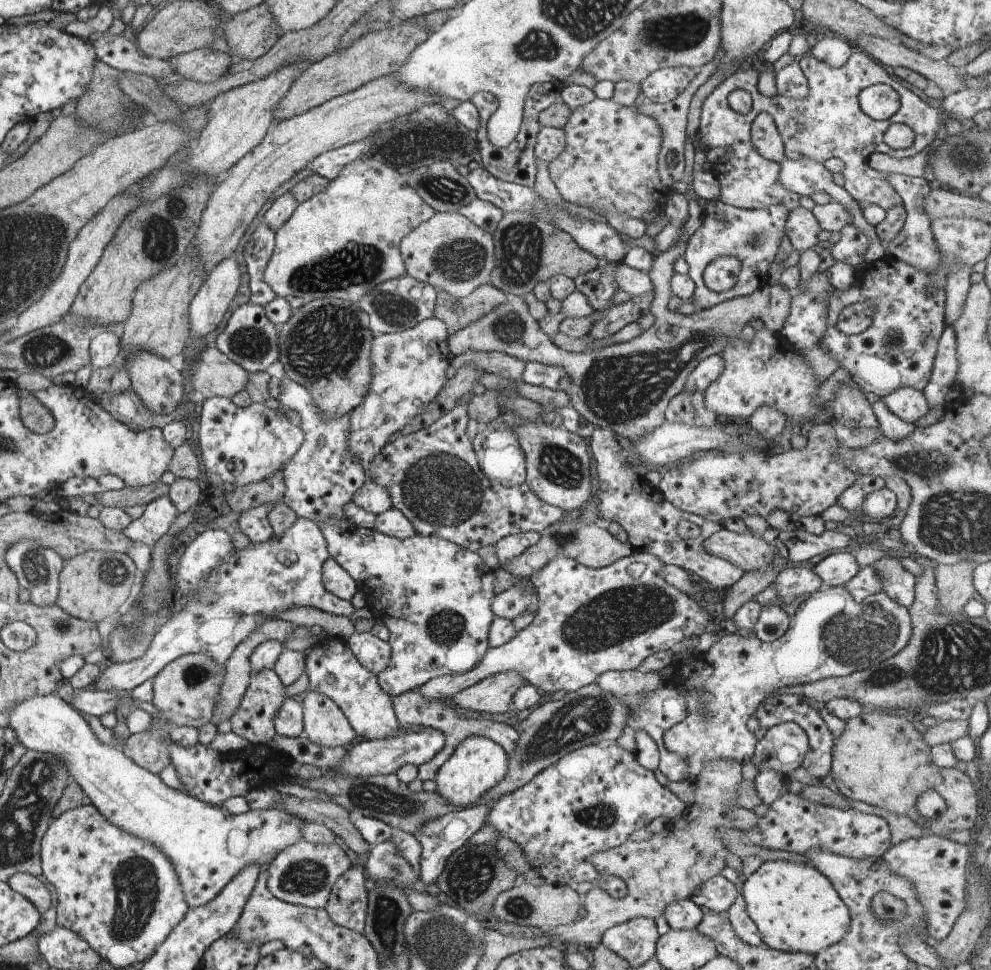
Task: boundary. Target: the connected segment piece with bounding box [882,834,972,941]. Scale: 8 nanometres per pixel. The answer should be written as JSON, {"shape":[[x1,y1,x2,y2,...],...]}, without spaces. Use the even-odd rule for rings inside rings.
{"shape":[[928,834,892,845,882,856,893,873,910,879,925,906,928,932,933,941,944,938,954,929,956,918,965,904,966,872,971,867,972,847,954,842,946,836]]}

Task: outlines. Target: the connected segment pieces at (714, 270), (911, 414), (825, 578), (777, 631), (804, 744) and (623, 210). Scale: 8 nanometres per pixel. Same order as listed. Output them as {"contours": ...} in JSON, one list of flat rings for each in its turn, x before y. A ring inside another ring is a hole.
{"contours":[[[720,256,703,268,704,283,713,292,722,293,734,287,742,262,736,256]],[[912,387,892,391,882,400,890,412,909,423,914,423,918,418,924,417,930,409,923,391]],[[852,549,834,552,813,568,824,587,838,587,849,582,860,570]],[[766,604,762,606,758,624,754,628,755,635,761,642,770,643,781,638,788,628,790,628,791,618,778,606]],[[784,722,772,726,757,742,752,762,759,772,776,770,788,776,800,768,808,750,810,743,804,730,794,722]],[[596,97,593,102,572,111,563,130,566,134,566,148,549,163,549,172,550,179,564,201,606,214,624,214,641,225,644,225,644,216,650,210,660,209,669,202,674,190,662,184,657,170,662,130,650,116,640,114,635,106,622,107,612,99]]]}

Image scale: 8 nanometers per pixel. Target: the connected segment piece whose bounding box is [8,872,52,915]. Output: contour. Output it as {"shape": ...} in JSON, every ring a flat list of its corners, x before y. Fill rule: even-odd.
{"shape":[[20,872,12,874,8,886,30,900,42,915,52,907,52,894,51,889,46,888,46,884,40,879,41,877]]}

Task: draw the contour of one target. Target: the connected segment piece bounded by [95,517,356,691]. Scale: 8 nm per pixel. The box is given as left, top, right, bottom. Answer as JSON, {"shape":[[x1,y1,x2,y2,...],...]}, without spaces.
{"shape":[[298,517,284,534,276,534,275,537,268,538,268,542,250,543,242,550,234,549,232,556,228,556,228,560,224,560,224,564,220,568,212,570,208,580,201,582,202,586,190,594,188,604,180,612,176,612,174,616,168,618,168,622,161,630,158,630,151,646,140,658,129,662,107,662,105,664,95,682,97,691,125,689,132,691,138,685,162,673,171,661,189,653,201,654,206,658,210,656,214,662,226,664,234,648,244,638,250,636,264,622,277,618,276,614,280,614,292,606,312,606,312,608,318,608,324,613,342,617,350,616,356,612,356,608,351,606,350,602,337,598,324,588,324,578,322,578,324,574,322,572,324,572,324,562,330,558,330,552,328,552,326,538,316,523,308,518]]}

